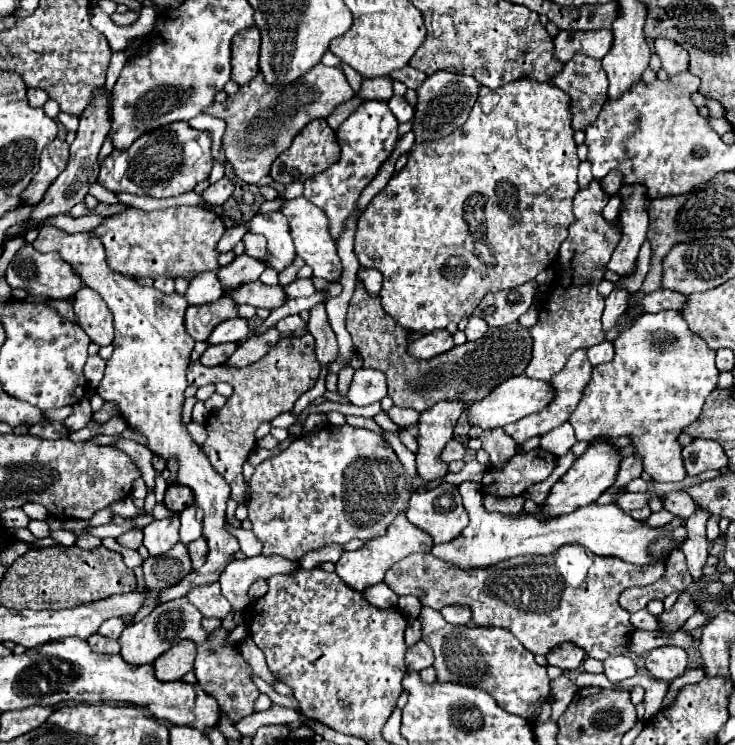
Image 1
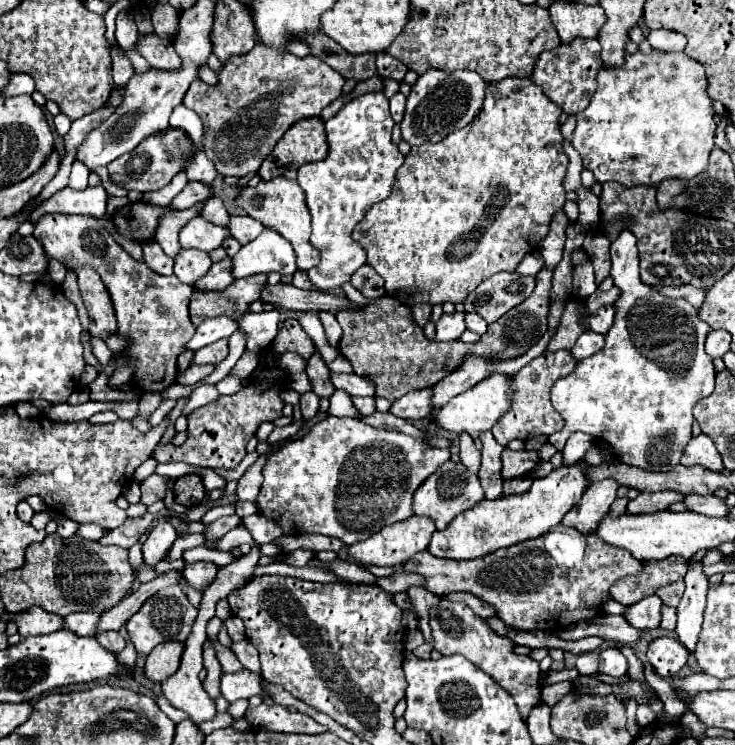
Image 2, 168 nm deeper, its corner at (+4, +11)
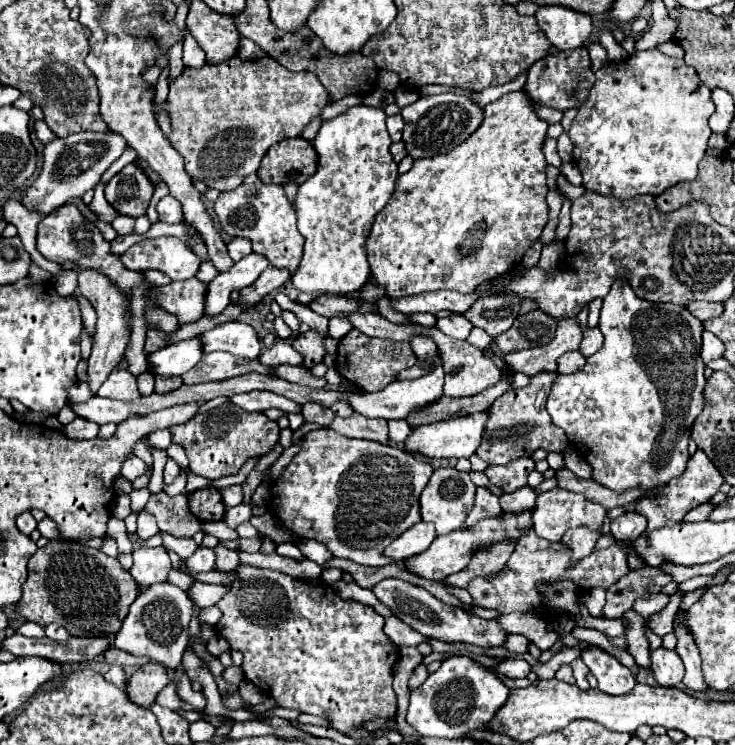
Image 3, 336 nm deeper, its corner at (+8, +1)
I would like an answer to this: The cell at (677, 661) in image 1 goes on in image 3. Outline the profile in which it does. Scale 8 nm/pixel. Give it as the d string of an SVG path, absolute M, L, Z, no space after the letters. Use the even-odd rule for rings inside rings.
M660 646L650 652L650 660L652 660L650 668L660 686L676 686L682 682L684 664L682 664L680 656L676 654L676 650L668 650L668 648Z

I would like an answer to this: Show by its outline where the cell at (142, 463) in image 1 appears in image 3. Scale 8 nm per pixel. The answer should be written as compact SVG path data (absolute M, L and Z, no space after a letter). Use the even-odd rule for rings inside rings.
M162 490L150 496L144 510L158 520L158 528L162 532L168 532L172 536L194 536L196 532L200 532L200 520L196 522L196 518L188 510L188 498L184 494L168 496Z

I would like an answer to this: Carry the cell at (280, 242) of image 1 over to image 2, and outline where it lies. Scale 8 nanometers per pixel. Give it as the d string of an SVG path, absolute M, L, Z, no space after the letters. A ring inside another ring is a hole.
M264 230L254 242L242 246L238 254L232 258L232 276L244 278L260 272L278 272L294 274L296 268L296 256L292 252L292 246L288 240L278 236L278 232Z

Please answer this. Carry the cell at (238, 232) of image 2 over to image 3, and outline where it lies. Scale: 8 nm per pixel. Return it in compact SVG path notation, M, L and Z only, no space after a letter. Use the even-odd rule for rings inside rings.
M232 238L228 242L228 254L234 262L238 262L240 258L244 258L248 252L252 252L252 244L246 238Z

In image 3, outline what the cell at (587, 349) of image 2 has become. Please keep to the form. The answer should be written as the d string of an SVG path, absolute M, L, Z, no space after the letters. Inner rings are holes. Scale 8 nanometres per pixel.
M572 350L558 358L558 374L574 374L580 368L584 368L584 364L586 364L586 358L580 354L580 350L576 352Z

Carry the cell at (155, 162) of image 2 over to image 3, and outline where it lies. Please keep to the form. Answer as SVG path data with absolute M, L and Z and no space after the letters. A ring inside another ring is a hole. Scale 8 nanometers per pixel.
M132 162L124 166L104 188L106 200L124 216L138 218L146 212L154 194L154 184L148 182L148 174Z

